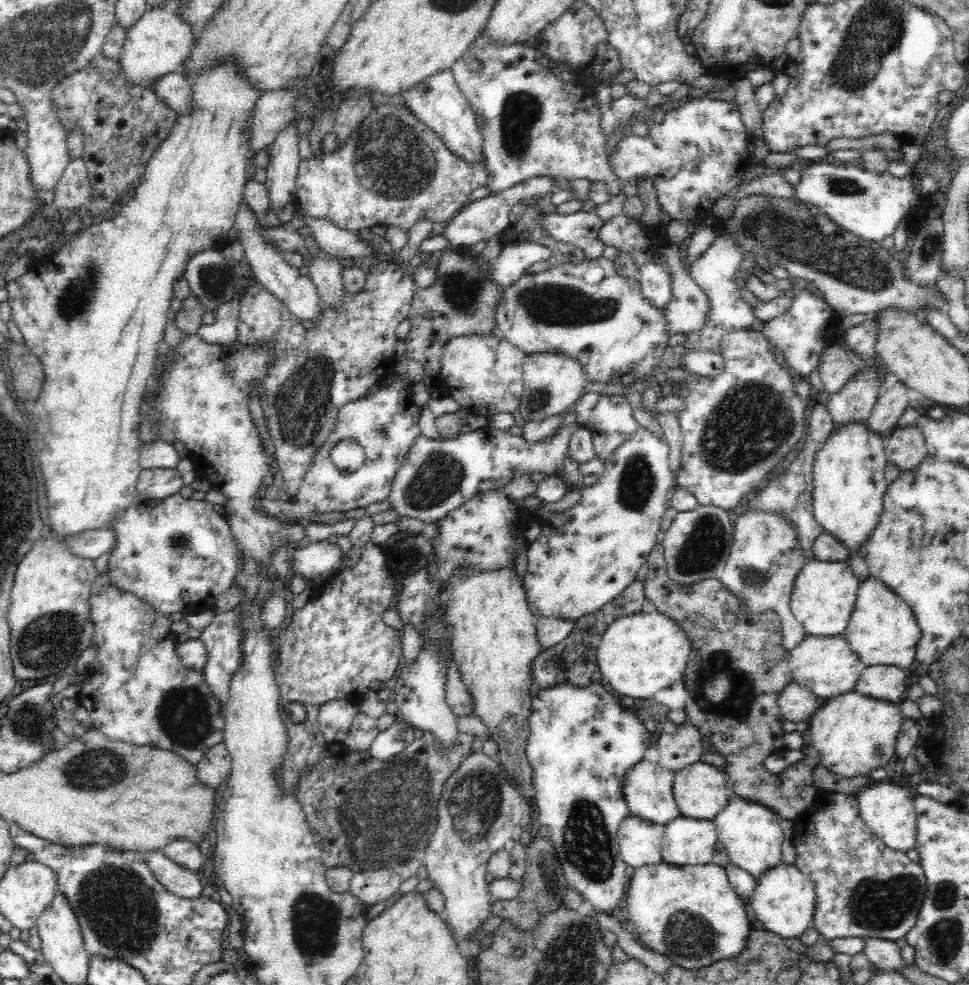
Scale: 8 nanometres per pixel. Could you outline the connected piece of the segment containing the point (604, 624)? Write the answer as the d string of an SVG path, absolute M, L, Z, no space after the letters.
M636 580L624 590L616 600L604 605L602 610L587 614L579 618L574 626L573 631L568 638L554 646L544 649L542 654L534 660L534 668L532 668L531 679L534 683L539 684L542 689L553 686L574 685L584 687L592 682L592 674L598 671L597 655L598 647L605 630L609 627L610 622L614 622L620 616L626 616L641 612L645 600L645 589L642 582Z

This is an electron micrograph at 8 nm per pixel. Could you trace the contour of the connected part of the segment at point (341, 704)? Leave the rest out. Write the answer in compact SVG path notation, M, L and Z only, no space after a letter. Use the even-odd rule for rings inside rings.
M344 698L329 700L320 706L317 721L324 740L330 744L343 741L358 710L358 706Z

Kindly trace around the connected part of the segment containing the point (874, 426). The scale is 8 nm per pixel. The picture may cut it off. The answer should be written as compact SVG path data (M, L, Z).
M891 381L890 387L878 397L868 426L878 435L888 435L897 427L898 419L909 407L914 397L911 390L902 381Z

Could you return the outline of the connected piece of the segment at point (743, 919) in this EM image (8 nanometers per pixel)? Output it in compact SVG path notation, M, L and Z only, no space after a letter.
M662 862L639 866L632 874L626 893L628 920L639 937L638 942L648 950L664 954L672 964L685 969L699 969L718 960L738 956L746 946L748 932L756 926L748 921L745 904L730 886L725 868L714 863L678 866Z

